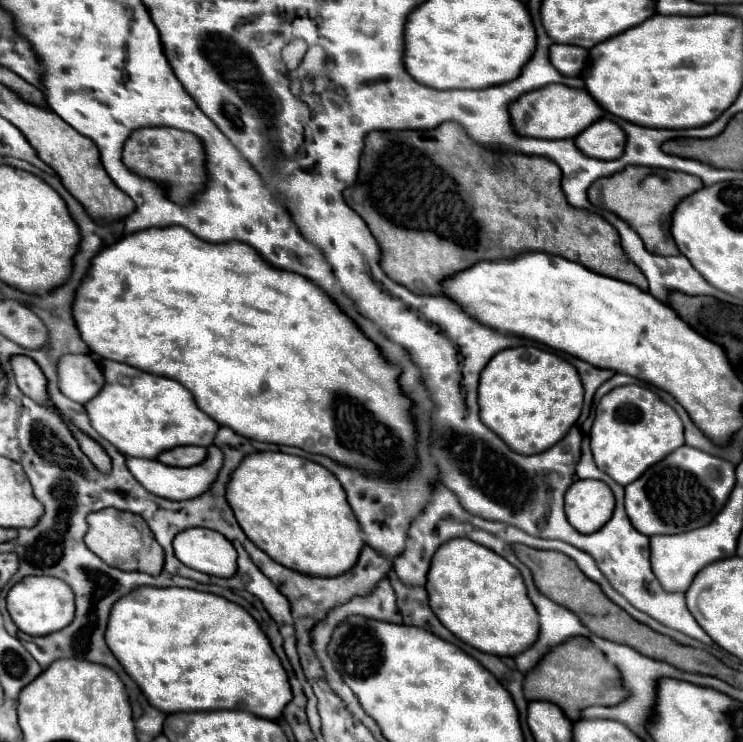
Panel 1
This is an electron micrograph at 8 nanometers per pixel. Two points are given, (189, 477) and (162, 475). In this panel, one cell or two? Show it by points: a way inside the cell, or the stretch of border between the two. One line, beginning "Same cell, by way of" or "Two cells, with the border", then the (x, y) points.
Same cell, by way of (180, 484)

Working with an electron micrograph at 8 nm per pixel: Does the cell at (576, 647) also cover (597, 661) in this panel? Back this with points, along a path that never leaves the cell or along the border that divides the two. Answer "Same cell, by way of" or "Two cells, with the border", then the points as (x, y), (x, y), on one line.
Same cell, by way of (587, 656)

